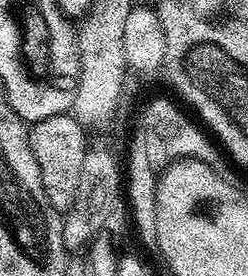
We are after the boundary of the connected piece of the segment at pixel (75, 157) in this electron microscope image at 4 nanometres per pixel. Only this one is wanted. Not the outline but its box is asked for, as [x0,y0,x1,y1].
[29,112,88,212]

